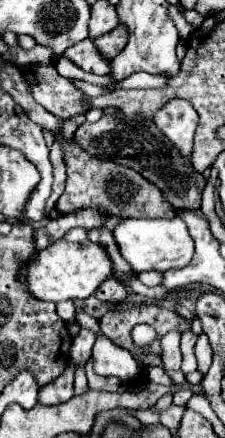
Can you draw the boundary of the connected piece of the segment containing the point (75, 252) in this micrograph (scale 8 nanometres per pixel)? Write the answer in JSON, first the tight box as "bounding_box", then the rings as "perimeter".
{"bounding_box":[17,239,111,303],"perimeter":[[[59,239],[53,241],[49,247],[37,251],[33,259],[23,263],[17,273],[17,281],[25,283],[27,291],[33,297],[59,303],[67,299],[87,299],[111,273],[111,261],[99,243],[69,243],[65,239]]]}

